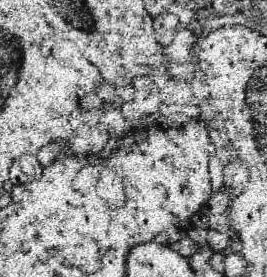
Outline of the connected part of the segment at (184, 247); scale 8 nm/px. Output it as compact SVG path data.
M182 237L180 241L172 241L170 247L172 247L174 251L178 251L178 253L180 253L182 257L186 257L186 259L190 259L190 257L198 251L198 247L194 245L194 241L192 241L190 237Z

